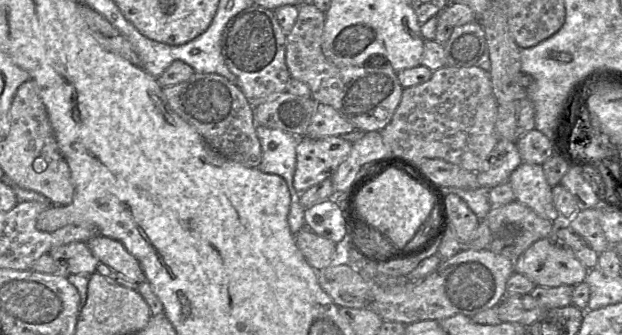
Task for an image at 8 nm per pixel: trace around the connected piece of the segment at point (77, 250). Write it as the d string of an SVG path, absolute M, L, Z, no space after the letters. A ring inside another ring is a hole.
M75 241L53 248L48 254L68 273L90 276L96 272L99 260L93 256L86 242Z

